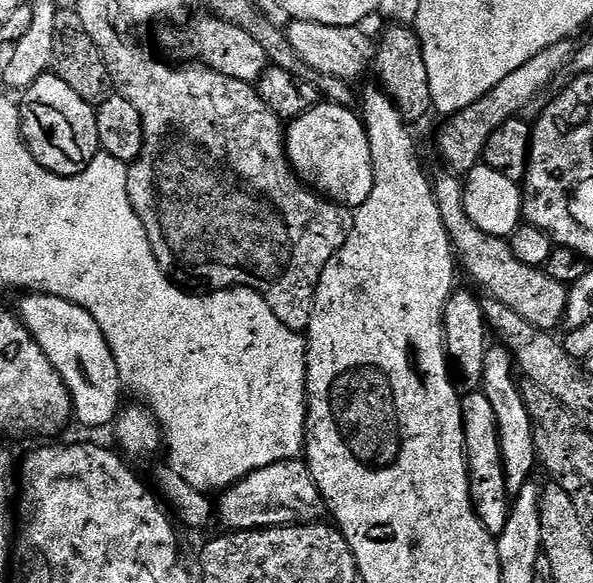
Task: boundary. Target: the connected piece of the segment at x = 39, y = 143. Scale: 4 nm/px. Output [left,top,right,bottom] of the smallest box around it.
[20,74,102,176]

